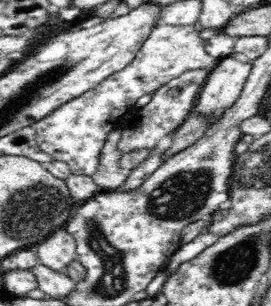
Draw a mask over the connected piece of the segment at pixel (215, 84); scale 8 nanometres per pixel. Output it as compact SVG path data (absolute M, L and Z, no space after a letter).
M232 55L219 60L203 84L193 112L202 115L208 121L208 127L213 125L240 98L250 71L251 65L243 64Z

